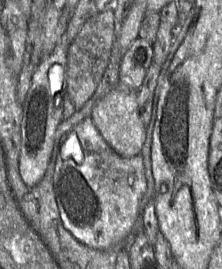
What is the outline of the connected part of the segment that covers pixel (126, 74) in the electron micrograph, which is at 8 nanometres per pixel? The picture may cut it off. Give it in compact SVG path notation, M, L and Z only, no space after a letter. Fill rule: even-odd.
M137 37L125 51L119 70L119 81L138 90L147 69L153 62L153 47L147 40Z

